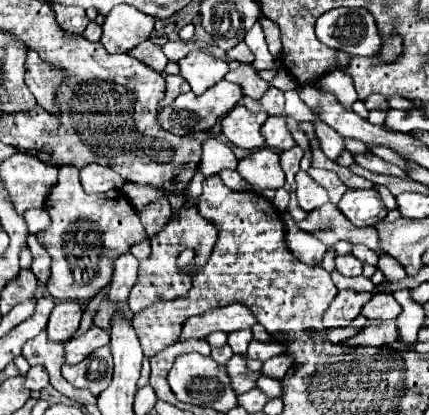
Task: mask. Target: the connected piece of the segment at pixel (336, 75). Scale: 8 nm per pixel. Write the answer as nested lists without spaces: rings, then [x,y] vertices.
[[[341,71],[327,73],[325,77],[321,77],[319,85],[323,91],[333,93],[345,107],[351,107],[359,99],[353,87],[353,79],[347,73],[341,73]]]

